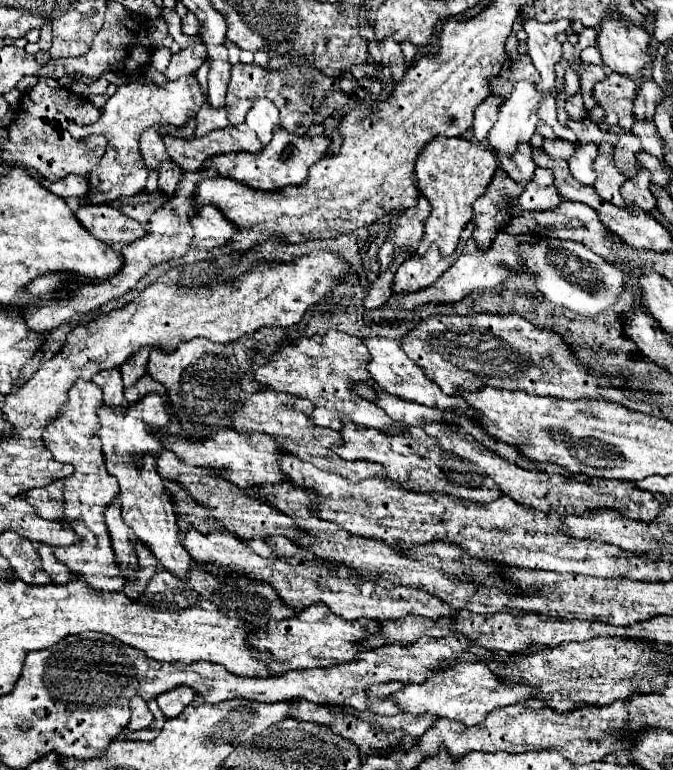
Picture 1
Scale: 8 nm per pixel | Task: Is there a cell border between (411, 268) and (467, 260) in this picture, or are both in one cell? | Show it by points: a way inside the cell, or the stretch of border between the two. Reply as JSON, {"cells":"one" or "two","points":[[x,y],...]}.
{"cells":"two","points":[[392,293],[413,293],[433,285],[438,280],[438,277],[454,263],[455,258],[458,258],[458,255],[462,252],[466,241],[471,238]]}

